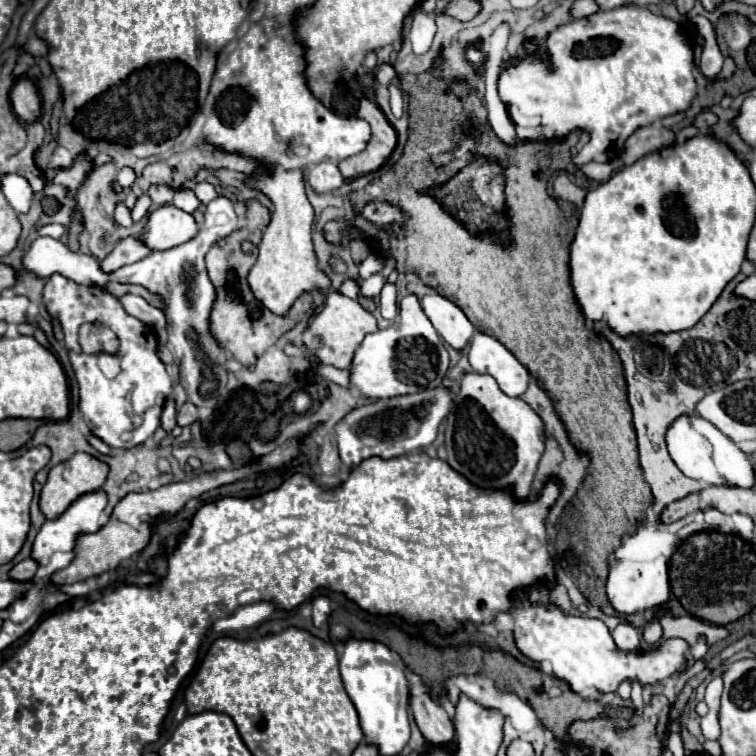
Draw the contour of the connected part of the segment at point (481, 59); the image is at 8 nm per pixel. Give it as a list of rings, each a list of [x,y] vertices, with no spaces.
[[[469,48],[467,50],[467,60],[475,66],[475,70],[483,70],[483,64],[485,64],[485,52],[479,50],[479,48]]]

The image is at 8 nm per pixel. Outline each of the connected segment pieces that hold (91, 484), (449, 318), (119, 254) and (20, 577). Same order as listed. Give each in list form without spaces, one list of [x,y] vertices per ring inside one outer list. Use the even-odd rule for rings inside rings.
[[[85,452],[73,454],[73,458],[65,460],[65,462],[59,462],[57,466],[53,466],[53,470],[49,470],[47,482],[41,490],[41,496],[39,496],[41,512],[47,518],[59,518],[75,498],[79,498],[85,492],[99,490],[103,486],[105,478],[107,478],[107,472],[109,472],[109,466],[105,462],[93,458],[91,454],[85,454]]]
[[[435,292],[423,298],[423,312],[431,320],[439,336],[445,338],[445,342],[455,350],[463,350],[475,332],[473,324],[467,320],[461,308]]]
[[[129,236],[129,238],[123,238],[123,240],[119,242],[119,246],[115,246],[115,248],[99,262],[99,266],[101,266],[101,270],[105,270],[105,272],[109,274],[109,272],[113,272],[113,270],[119,270],[121,266],[133,264],[133,262],[145,258],[149,252],[151,252],[151,250],[149,250],[147,246],[143,246],[137,238]]]
[[[27,558],[27,560],[15,564],[15,566],[9,570],[9,578],[15,580],[15,582],[27,582],[29,578],[33,578],[35,570],[37,570],[37,562],[31,560],[31,558]]]

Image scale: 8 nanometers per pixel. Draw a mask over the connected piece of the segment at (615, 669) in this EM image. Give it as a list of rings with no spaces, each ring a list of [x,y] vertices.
[[[523,592],[515,594],[515,608],[511,610],[515,622],[515,644],[531,662],[549,662],[551,672],[563,680],[575,694],[583,688],[595,688],[597,692],[615,692],[621,682],[639,680],[641,686],[663,682],[673,674],[683,674],[699,658],[705,656],[707,644],[699,642],[689,646],[681,638],[669,638],[659,642],[653,650],[631,650],[623,652],[611,638],[609,628],[597,618],[573,618],[563,614],[557,606],[543,606],[529,602]]]

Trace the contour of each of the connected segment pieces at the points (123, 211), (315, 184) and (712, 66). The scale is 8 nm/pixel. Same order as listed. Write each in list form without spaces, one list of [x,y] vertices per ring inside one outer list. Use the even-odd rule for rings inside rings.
[[[117,202],[115,220],[117,220],[121,226],[131,226],[131,224],[133,224],[133,220],[131,220],[131,210],[125,206],[125,202]]]
[[[331,160],[319,162],[311,168],[309,172],[309,186],[317,192],[317,194],[327,194],[333,192],[337,188],[341,188],[345,184],[345,178],[341,176],[337,164],[333,164]]]
[[[705,36],[705,46],[703,46],[701,60],[699,60],[701,72],[703,72],[707,78],[717,78],[717,74],[721,72],[721,66],[723,66],[723,56],[721,56],[721,52],[719,52],[719,46],[717,46],[715,36],[711,36],[711,38]]]

